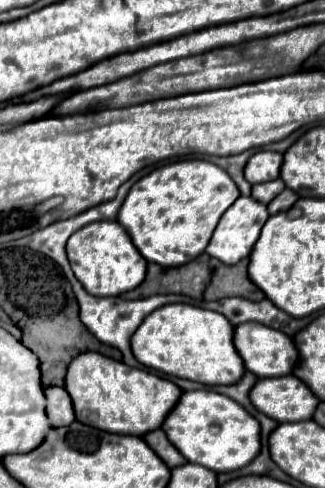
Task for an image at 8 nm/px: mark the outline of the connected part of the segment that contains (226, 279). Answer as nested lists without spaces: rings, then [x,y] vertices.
[[[212,258],[210,268],[212,268],[212,280],[210,286],[204,292],[204,300],[222,300],[226,296],[242,296],[248,300],[264,300],[264,292],[248,278],[246,272],[248,258],[244,258],[240,264],[226,266],[220,260]]]

